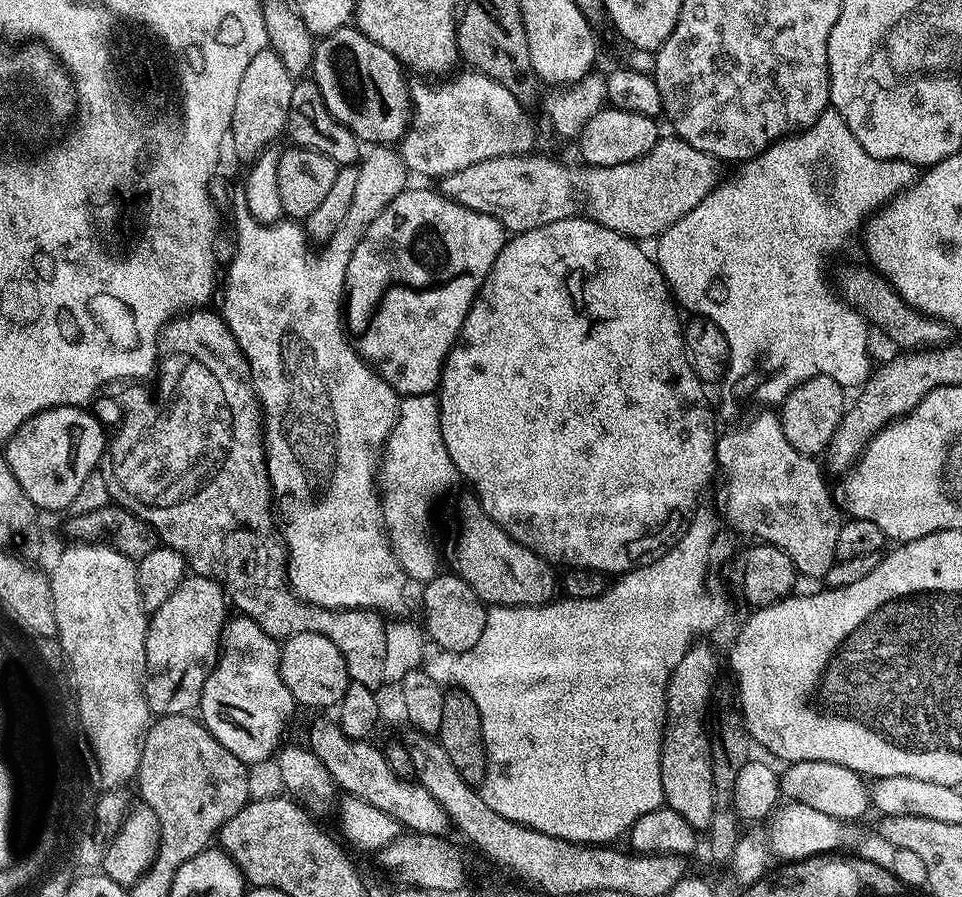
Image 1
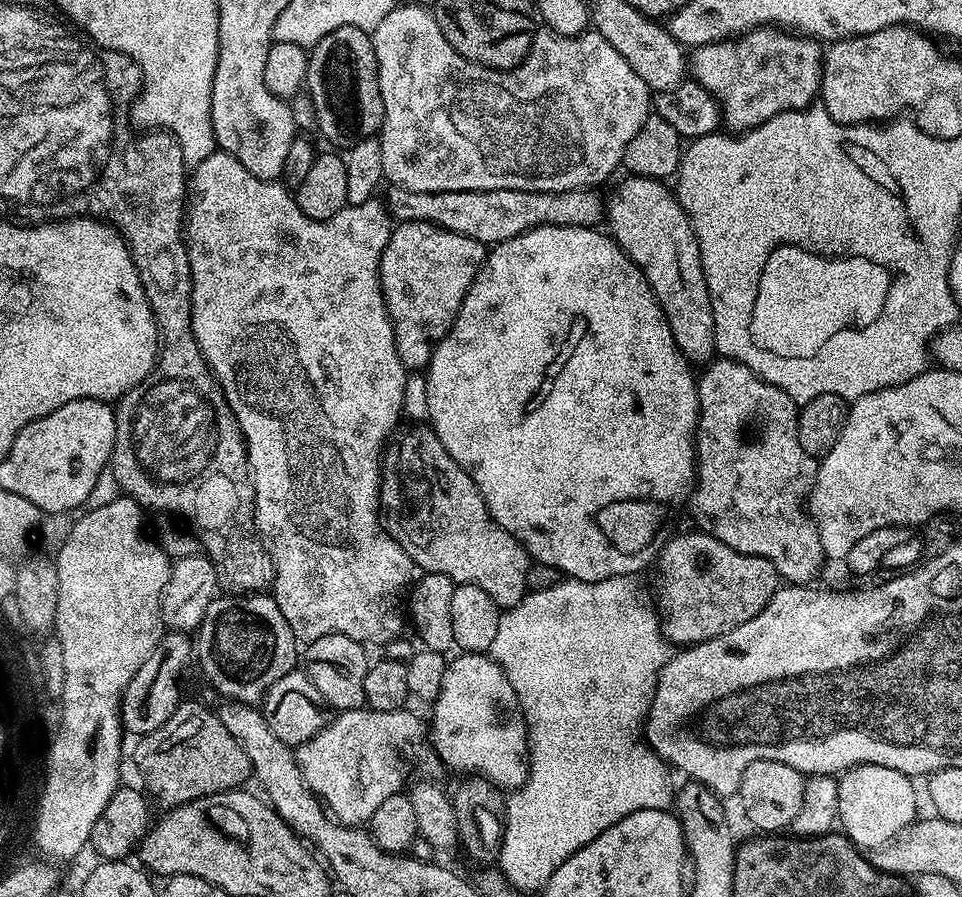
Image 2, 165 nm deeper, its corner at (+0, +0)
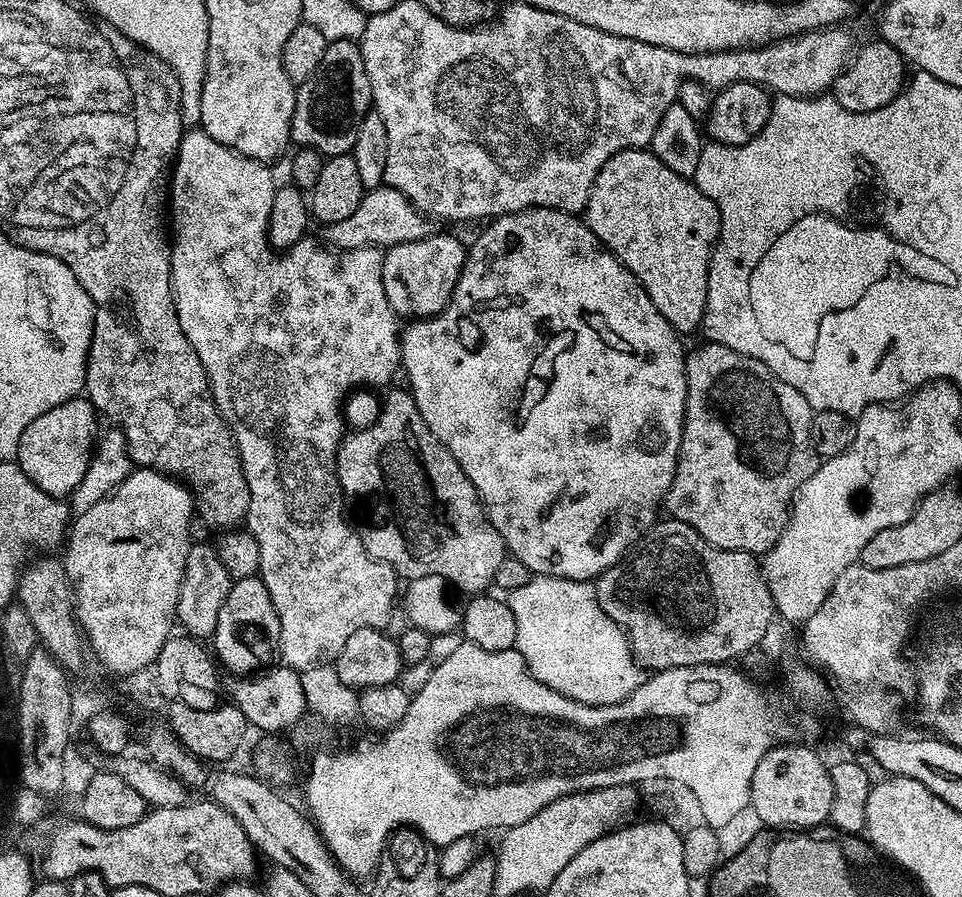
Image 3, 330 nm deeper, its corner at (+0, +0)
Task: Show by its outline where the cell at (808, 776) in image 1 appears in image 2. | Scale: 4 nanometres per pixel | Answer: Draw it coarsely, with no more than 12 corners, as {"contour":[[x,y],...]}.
{"contour":[[857,764],[838,780],[838,824],[860,850],[918,819],[913,777]]}

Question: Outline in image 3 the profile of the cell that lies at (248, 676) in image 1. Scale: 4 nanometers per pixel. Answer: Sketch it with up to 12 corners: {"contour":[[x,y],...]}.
{"contour":[[259,575],[233,583],[210,637],[236,676],[259,673],[280,646]]}

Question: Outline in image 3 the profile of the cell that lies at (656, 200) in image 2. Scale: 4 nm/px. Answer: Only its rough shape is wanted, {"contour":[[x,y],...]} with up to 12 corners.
{"contour":[[648,148],[582,219],[658,314],[703,325],[718,206]]}

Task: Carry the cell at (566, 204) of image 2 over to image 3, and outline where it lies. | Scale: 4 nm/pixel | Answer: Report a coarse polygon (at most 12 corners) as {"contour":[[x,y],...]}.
{"contour":[[398,190],[365,191],[358,210],[323,225],[333,250],[418,242],[434,224]]}

